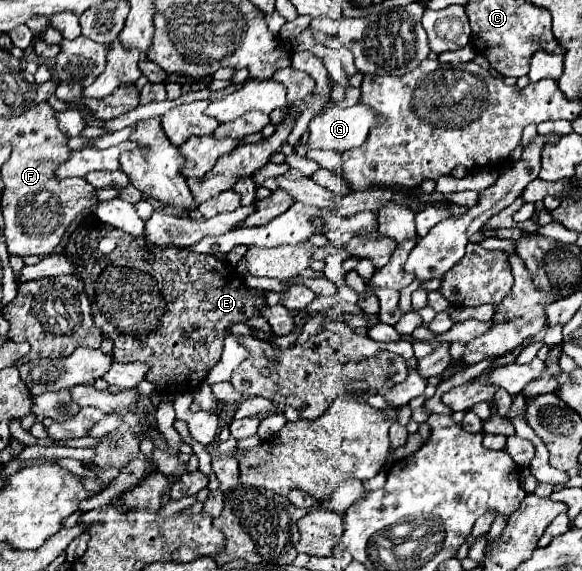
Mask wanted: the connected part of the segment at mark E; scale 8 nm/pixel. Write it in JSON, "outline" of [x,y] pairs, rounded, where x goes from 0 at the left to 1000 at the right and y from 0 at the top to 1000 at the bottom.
{"outline":[[[151,378],[141,392],[127,396],[132,396],[131,403],[124,394],[117,398],[95,441],[110,440],[127,462],[131,483],[144,494],[148,518],[158,532],[162,567],[196,599],[192,627],[213,637],[234,630],[247,634],[254,641],[251,662],[275,690],[337,687],[357,651],[375,637],[381,599],[392,588],[395,571],[447,553],[457,536],[454,508],[426,504],[395,459],[381,459],[364,445],[299,438],[299,431],[258,431],[247,417],[223,417],[223,410],[213,410],[210,403],[175,396],[165,378]]]}

